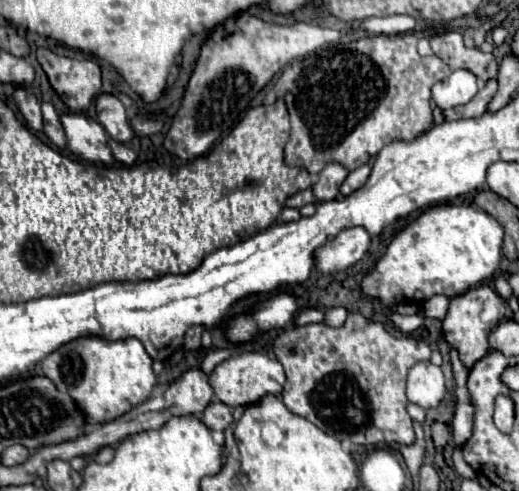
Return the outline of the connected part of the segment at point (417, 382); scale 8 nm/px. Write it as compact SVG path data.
M417 362L407 374L407 400L431 410L437 408L445 396L445 376L439 366L431 362Z

